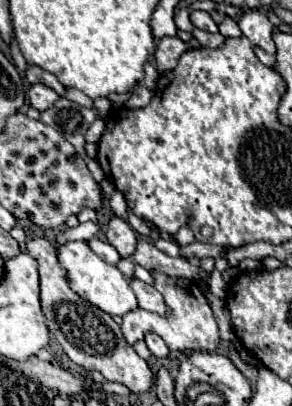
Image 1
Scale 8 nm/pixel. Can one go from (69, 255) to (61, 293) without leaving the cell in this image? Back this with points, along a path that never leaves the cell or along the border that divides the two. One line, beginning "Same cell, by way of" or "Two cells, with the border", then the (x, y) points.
Two cells, with the border (57, 246), (59, 262), (68, 274), (70, 287), (82, 299), (113, 316)

